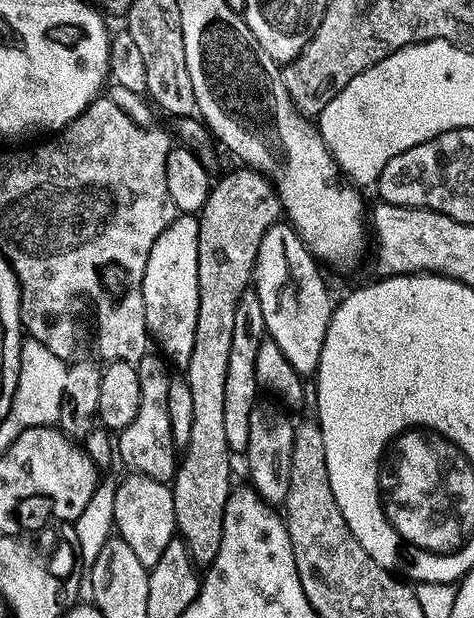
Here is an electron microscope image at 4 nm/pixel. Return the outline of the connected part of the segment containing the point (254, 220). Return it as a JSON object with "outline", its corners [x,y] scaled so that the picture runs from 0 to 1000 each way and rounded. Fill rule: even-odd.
{"outline":[[[502,273],[489,283],[479,283],[470,291],[456,294],[445,304],[445,317],[441,325],[432,330],[424,346],[418,350],[422,361],[422,513],[416,515],[416,539],[414,558],[407,563],[405,583],[390,595],[390,618],[399,623],[399,629],[407,636],[407,707],[395,725],[390,725],[390,738],[378,757],[378,767],[365,777],[365,793],[369,798],[369,822],[373,824],[373,850],[378,851],[376,864],[382,867],[388,879],[392,879],[403,900],[411,903],[414,913],[422,919],[443,919],[447,911],[458,908],[458,895],[466,895],[466,869],[475,862],[475,824],[479,812],[492,793],[487,783],[487,743],[492,743],[492,731],[483,727],[483,712],[475,702],[475,617],[483,617],[483,570],[492,565],[492,531],[496,515],[500,513],[500,494],[508,494],[508,481],[532,463],[538,450],[538,424],[542,422],[542,409],[551,390],[559,383],[559,377],[572,369],[578,361],[591,359],[597,348],[597,333],[589,324],[586,312],[580,311],[572,294],[549,283],[542,277],[527,273]]]}

